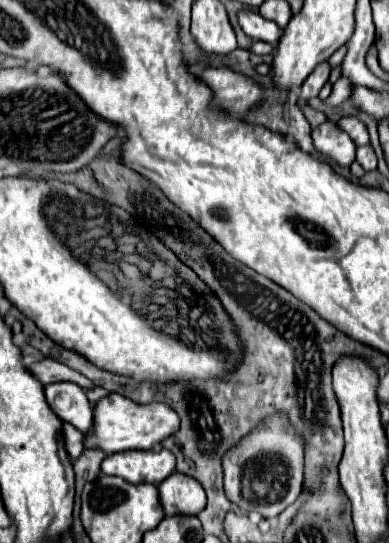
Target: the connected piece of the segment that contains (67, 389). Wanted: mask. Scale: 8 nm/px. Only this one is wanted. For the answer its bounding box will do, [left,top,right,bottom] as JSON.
[45,382,95,434]

